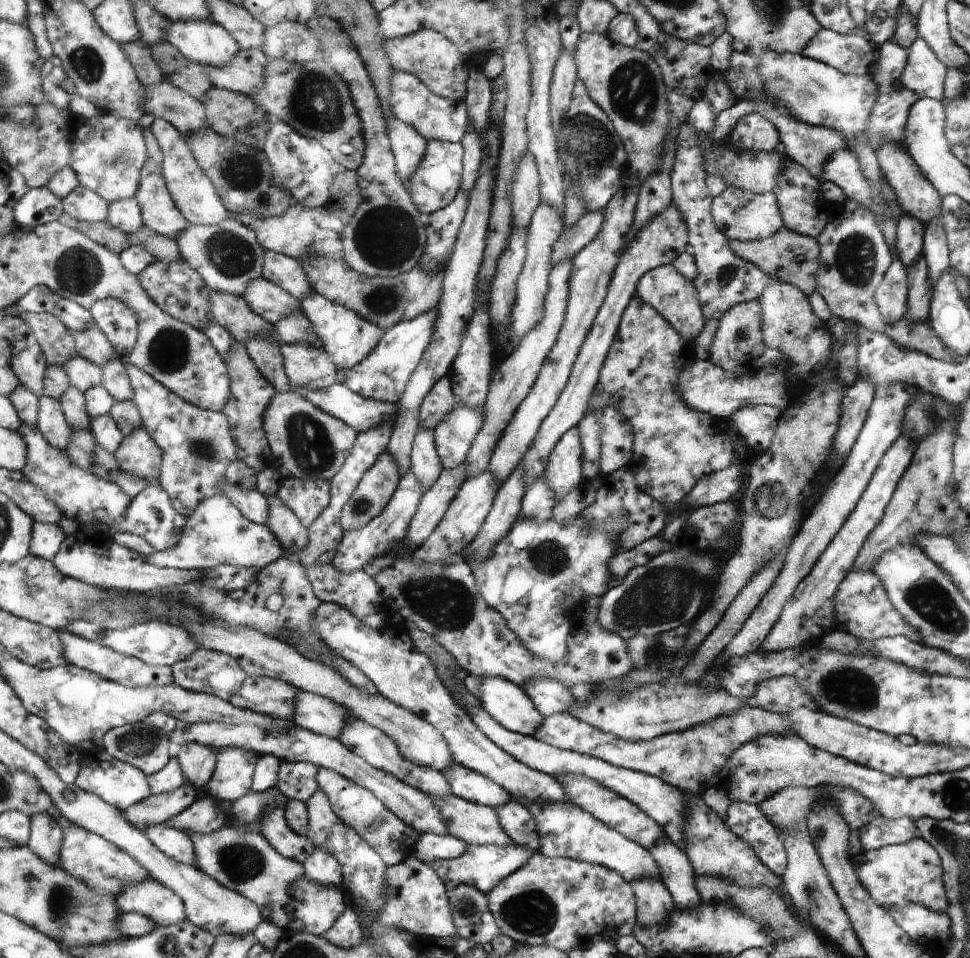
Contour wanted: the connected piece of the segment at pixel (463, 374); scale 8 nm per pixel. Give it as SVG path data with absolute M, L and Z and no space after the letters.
M475 309L469 317L469 324L466 325L461 341L460 352L446 377L452 380L453 393L458 402L474 408L484 408L493 371L492 362L494 362L492 328L490 328L490 315L487 310Z

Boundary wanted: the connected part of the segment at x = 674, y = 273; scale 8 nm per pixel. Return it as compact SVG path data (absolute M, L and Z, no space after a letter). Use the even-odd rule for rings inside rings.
M671 263L660 265L646 273L641 278L640 284L637 285L636 296L641 298L642 302L649 303L651 307L654 307L654 310L659 311L672 324L673 329L688 342L692 343L696 336L702 332L705 315L697 287L692 280L681 274Z

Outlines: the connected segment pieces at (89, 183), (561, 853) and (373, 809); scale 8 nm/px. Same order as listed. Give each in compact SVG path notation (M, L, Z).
M103 113L87 119L79 128L77 140L71 167L80 176L82 185L98 192L111 203L138 196L142 168L148 162L144 128L138 122Z
M525 802L533 814L537 830L541 836L541 848L538 852L550 858L571 858L580 862L589 862L617 871L626 882L641 880L659 880L661 867L649 850L637 842L626 838L621 832L612 830L605 823L594 818L589 811L578 805L564 802Z
M326 768L318 769L316 782L326 798L329 798L330 806L345 822L345 826L353 827L358 836L365 839L388 865L397 865L413 854L421 834L418 834L414 827L402 822L373 791L366 790L366 787L358 786L358 783L338 774L337 771Z

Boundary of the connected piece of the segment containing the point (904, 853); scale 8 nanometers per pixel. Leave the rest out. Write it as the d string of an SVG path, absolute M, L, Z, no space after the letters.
M916 836L908 842L852 855L852 863L865 889L887 911L892 906L926 906L945 913L949 909L940 852L923 838Z

